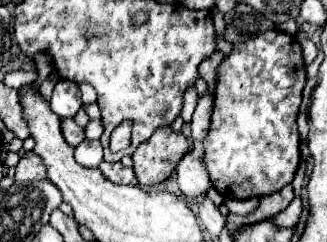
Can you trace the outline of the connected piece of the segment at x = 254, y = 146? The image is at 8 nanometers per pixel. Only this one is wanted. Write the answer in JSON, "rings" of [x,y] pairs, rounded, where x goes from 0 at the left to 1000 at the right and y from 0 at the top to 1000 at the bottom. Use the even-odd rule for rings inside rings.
{"rings":[[[813,124],[783,157],[709,182],[709,215],[685,231],[661,289],[654,455],[642,488],[642,545],[618,579],[618,669],[642,719],[648,769],[685,818],[801,818],[838,802],[893,752],[917,669],[917,554],[905,479],[936,347],[936,289],[924,256],[917,182],[899,149],[850,124]]]}

